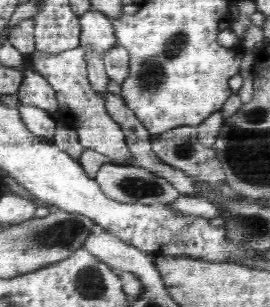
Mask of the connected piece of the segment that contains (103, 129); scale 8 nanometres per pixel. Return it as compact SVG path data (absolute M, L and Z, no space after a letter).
M73 47L58 53L33 50L28 56L32 69L43 75L56 92L60 122L77 132L81 147L109 159L115 165L132 165L134 159L121 126L108 114L105 95L97 95L88 79L85 50Z

